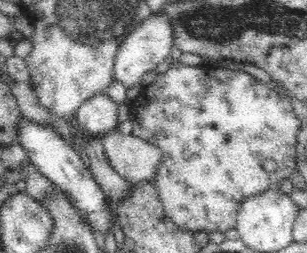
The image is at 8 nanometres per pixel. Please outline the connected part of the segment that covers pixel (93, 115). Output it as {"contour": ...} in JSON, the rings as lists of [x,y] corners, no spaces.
{"contour":[[[105,91],[89,97],[79,107],[78,123],[89,134],[105,135],[118,127],[118,105],[109,99]]]}

